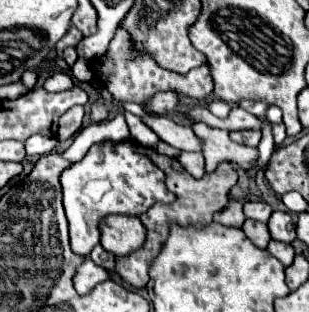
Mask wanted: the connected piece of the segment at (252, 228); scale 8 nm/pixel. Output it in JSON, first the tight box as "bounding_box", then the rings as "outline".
{"bounding_box":[241,219,271,249],"outline":[[[247,219],[247,221],[243,223],[241,229],[243,229],[245,235],[249,237],[249,241],[251,241],[255,247],[259,247],[259,249],[265,249],[267,243],[271,241],[271,237],[269,237],[269,229],[267,229],[265,223],[259,223],[259,221],[251,221],[251,219]]]}

